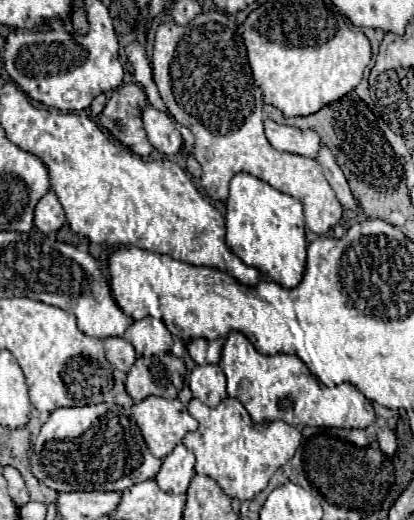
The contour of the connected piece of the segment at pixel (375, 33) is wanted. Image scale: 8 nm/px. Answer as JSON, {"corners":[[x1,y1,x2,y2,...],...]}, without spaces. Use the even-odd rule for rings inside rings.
{"corners":[[364,28,363,32,368,37,372,48,372,60,375,61,381,41,384,39,386,32,380,29]]}

